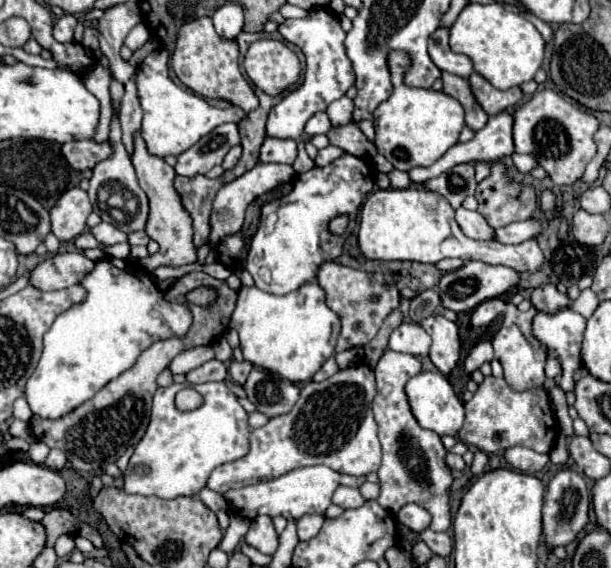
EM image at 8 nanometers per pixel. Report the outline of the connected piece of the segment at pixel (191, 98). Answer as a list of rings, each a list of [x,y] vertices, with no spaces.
[[[155,49],[151,55],[145,57],[145,61],[137,67],[137,95],[143,109],[143,127],[141,137],[147,143],[147,151],[155,157],[167,157],[167,155],[181,155],[185,149],[195,145],[203,135],[211,133],[217,125],[223,123],[239,123],[245,117],[245,111],[239,107],[229,109],[217,109],[205,103],[195,93],[189,93],[175,85],[169,79],[169,53],[167,49]]]

